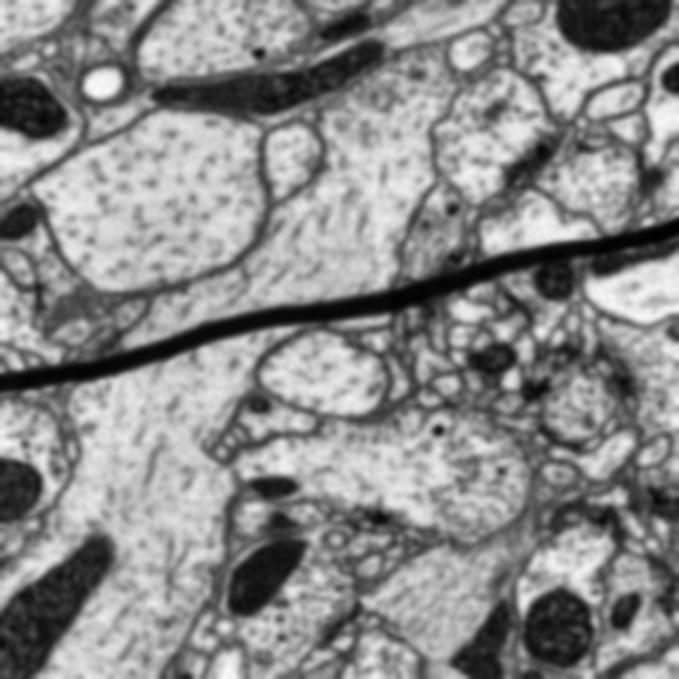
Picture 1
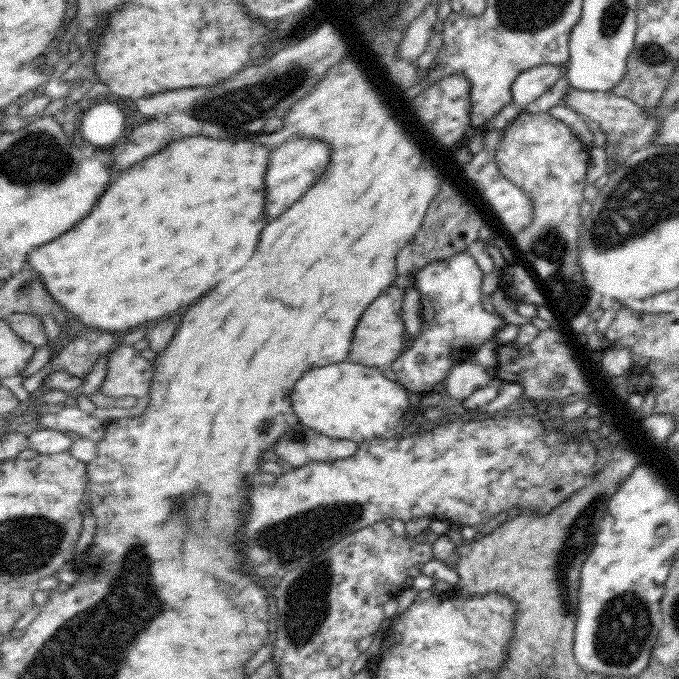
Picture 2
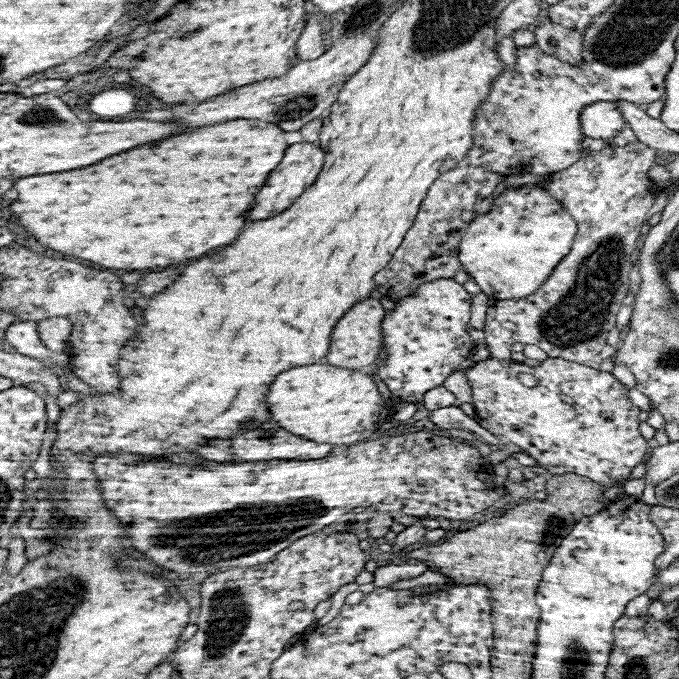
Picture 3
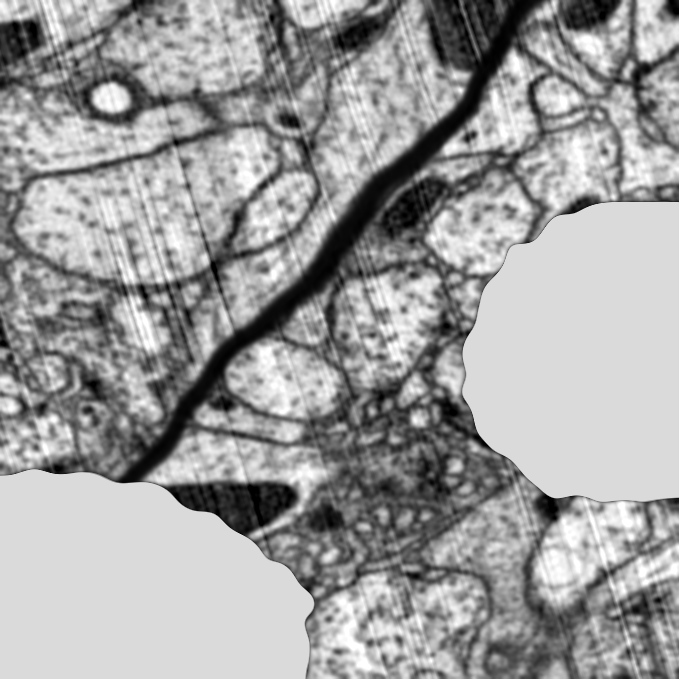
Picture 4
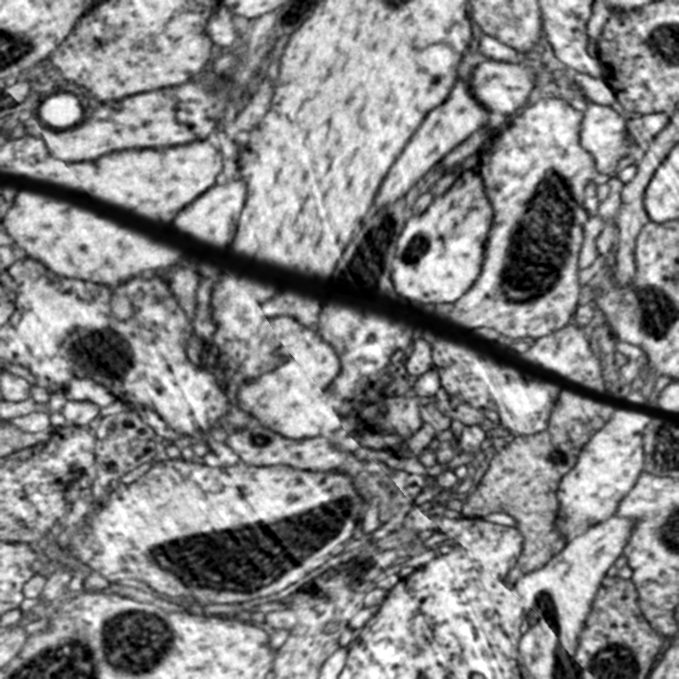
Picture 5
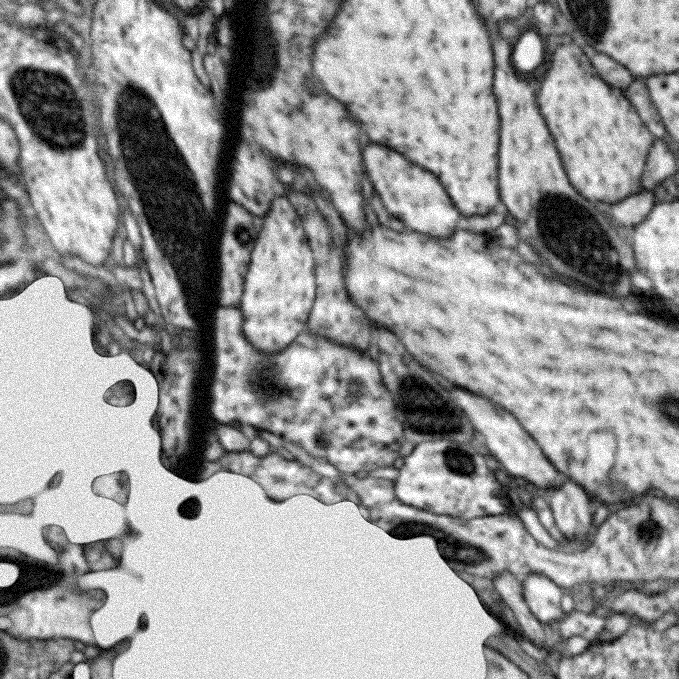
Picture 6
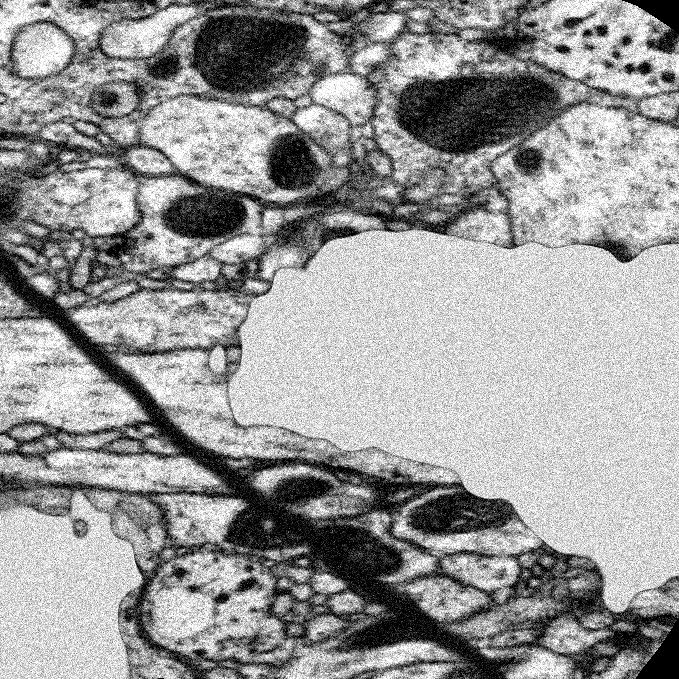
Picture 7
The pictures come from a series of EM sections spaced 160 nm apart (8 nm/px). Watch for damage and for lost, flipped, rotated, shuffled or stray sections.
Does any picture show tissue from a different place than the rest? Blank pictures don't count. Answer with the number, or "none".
7

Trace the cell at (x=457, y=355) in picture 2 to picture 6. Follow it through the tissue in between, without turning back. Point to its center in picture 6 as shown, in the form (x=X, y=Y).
(x=326, y=400)

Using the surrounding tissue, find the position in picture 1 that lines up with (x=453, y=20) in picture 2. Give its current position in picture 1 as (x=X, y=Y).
(x=513, y=35)

